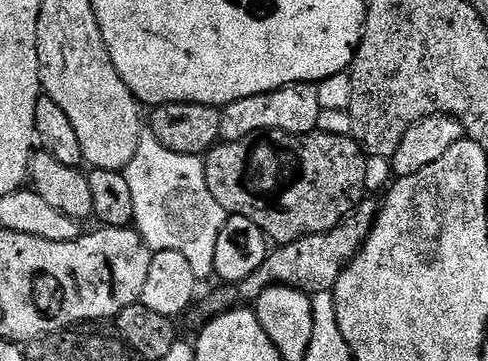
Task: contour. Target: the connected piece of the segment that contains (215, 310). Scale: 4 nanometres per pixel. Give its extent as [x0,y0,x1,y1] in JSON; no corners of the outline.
[203,197,380,316]

